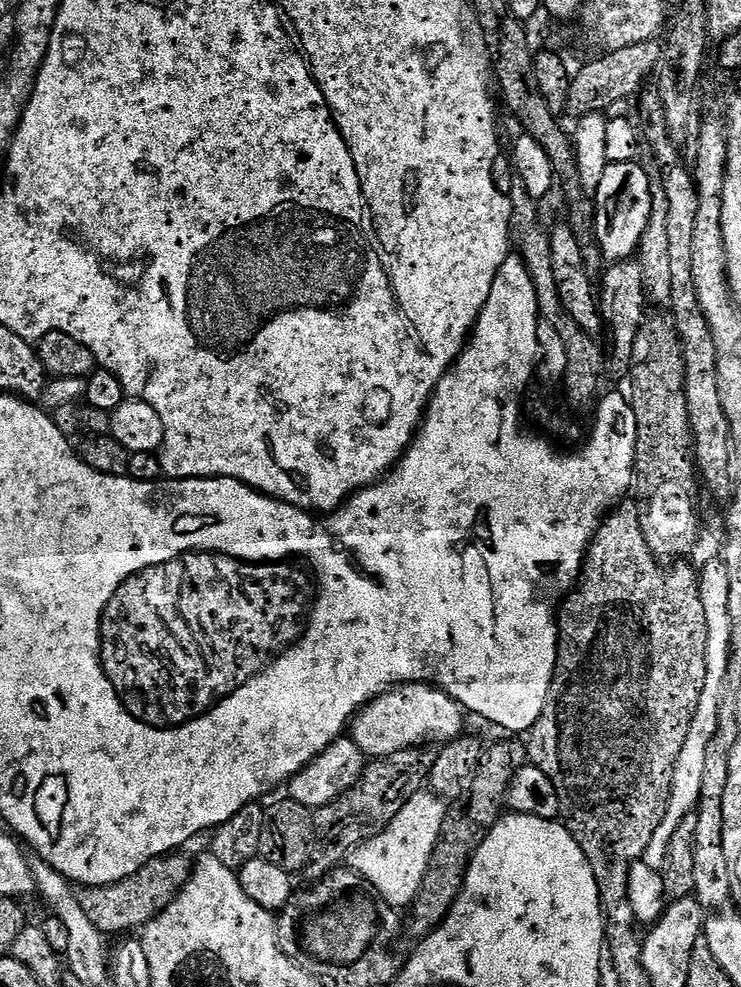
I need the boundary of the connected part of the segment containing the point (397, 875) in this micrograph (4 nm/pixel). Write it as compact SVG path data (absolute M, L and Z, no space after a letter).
M421 790L418 794L414 794L414 798L410 798L410 802L406 802L406 806L402 806L402 810L394 818L394 822L390 822L390 826L383 828L377 836L372 837L351 853L350 861L352 860L353 870L361 872L380 891L377 892L379 899L393 906L401 906L400 904L408 906L415 901L428 873L432 855L436 852L436 843L446 815L444 807L446 807L445 801L435 792Z

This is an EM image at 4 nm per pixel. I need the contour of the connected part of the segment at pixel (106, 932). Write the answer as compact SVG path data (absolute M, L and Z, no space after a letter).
M169 854L158 856L146 866L142 866L130 878L117 884L107 884L101 888L81 887L78 892L78 903L83 912L88 915L88 924L96 927L97 933L111 938L119 932L132 934L135 930L143 929L165 908L172 905L176 895L186 886L192 876L193 861L187 860L184 854Z

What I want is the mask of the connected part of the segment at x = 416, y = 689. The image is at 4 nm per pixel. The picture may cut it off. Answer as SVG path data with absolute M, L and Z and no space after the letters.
M413 682L411 684L401 684L382 695L368 701L359 712L356 713L350 724L350 739L359 746L364 752L365 757L379 758L389 756L398 750L406 750L423 745L424 740L433 736L439 742L455 740L465 731L464 716L465 709L461 708L460 703L447 692L437 688L428 682Z

